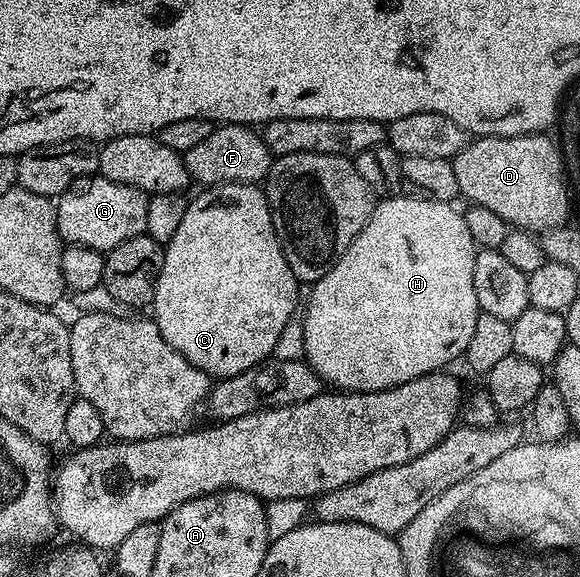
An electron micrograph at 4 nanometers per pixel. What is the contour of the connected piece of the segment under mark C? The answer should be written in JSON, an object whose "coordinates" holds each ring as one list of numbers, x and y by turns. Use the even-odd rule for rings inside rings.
{"coordinates":[[224,183,218,187,205,187,202,192,202,195,192,196,189,199,187,214,183,217,178,231,175,232,175,237,171,237,171,241,164,244,165,256,155,289,155,297,151,304,151,318,156,323,159,333,163,333,163,341,167,341,167,345,171,345,175,353,187,357,187,361,191,361,195,369,203,369,203,373,220,381,235,377,255,365,264,363,273,355,275,341,279,341,279,333,283,333,283,329,287,329,287,321,291,321,298,314,297,287,299,288,299,281,295,273,291,273,291,265,287,265,287,257,283,257,283,249,279,245,279,237,271,221,269,202,260,186,252,183]]}

